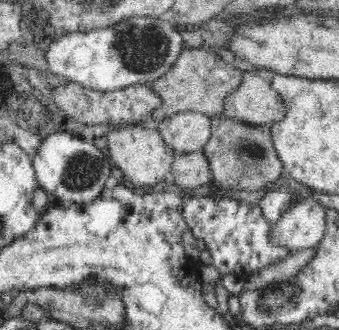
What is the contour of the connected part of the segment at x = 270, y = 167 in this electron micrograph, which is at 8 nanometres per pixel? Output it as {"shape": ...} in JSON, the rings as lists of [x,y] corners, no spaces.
{"shape":[[[215,117],[212,126],[211,140],[203,148],[212,173],[212,184],[223,187],[226,191],[232,188],[263,188],[267,183],[276,182],[284,174],[283,163],[279,160],[273,146],[273,137],[269,125],[254,125],[237,121],[232,117]]]}

